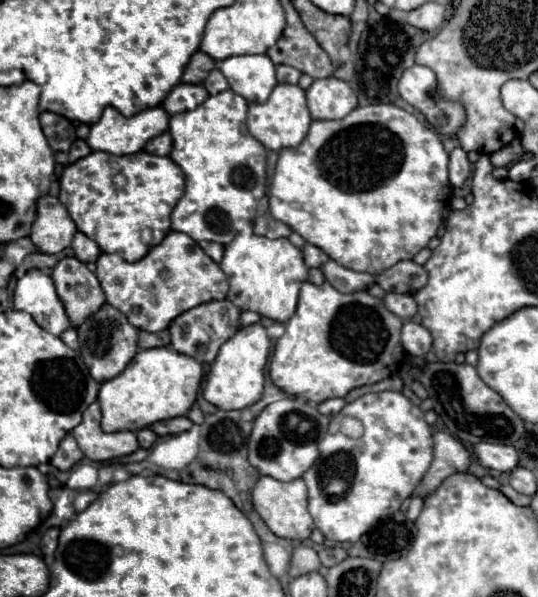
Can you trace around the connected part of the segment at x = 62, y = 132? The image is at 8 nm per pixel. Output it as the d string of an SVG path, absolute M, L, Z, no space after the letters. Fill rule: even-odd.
M42 113L40 115L40 123L42 123L42 131L48 139L48 145L54 151L68 151L70 145L76 139L76 131L74 125L56 113Z

